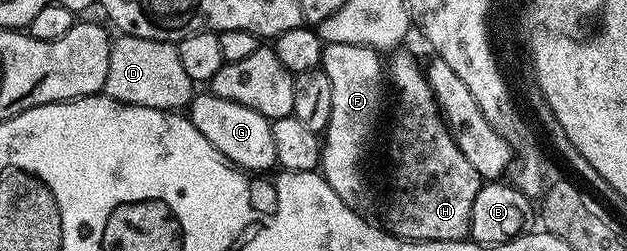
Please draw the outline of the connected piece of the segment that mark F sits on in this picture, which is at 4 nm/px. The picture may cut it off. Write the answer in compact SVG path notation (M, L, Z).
M328 43L322 48L320 69L328 73L328 81L332 81L332 117L328 117L328 125L321 140L320 173L345 203L354 205L366 191L362 162L370 151L370 142L374 139L374 130L382 115L384 59L371 47Z

